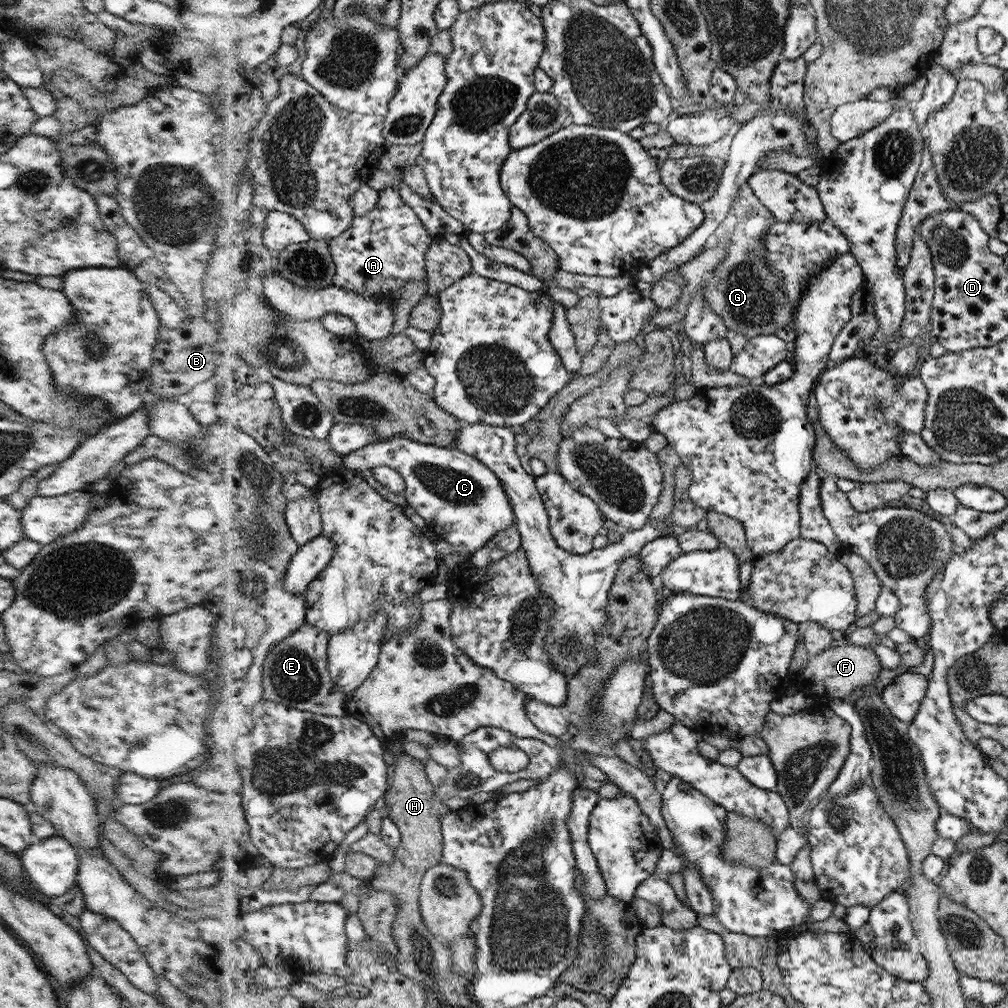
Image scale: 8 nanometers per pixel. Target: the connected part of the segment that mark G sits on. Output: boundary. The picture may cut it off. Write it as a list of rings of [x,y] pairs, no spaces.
[[[747,182],[737,192],[731,208],[737,223],[725,254],[725,262],[714,268],[714,272],[708,275],[711,279],[700,288],[706,299],[706,307],[710,307],[714,315],[722,319],[732,334],[743,334],[747,339],[776,334],[793,320],[788,296],[780,290],[778,278],[764,264],[764,237],[768,235],[768,229],[775,223],[776,218],[773,212],[758,200]]]

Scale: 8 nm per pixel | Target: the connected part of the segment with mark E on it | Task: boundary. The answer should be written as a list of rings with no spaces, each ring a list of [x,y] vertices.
[[[306,622],[300,627],[300,630],[292,633],[282,642],[276,643],[272,647],[271,653],[267,656],[265,664],[265,699],[325,716],[348,716],[350,714],[348,709],[349,696],[335,681],[331,673],[329,660],[331,637],[331,634],[324,629]]]

